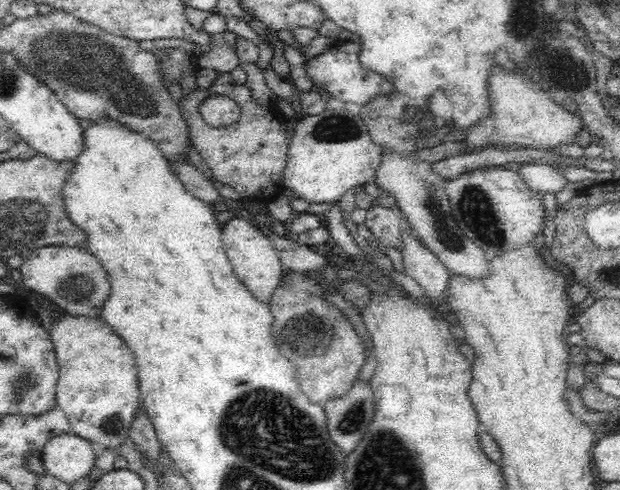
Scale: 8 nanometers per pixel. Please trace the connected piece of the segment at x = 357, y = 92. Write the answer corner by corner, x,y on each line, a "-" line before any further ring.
337,42
327,51
305,61
304,71
314,86
320,86
331,98
337,98
343,103
352,102
354,109
361,108
372,99
385,95
392,90
392,83
382,76
365,70
358,61
360,43

